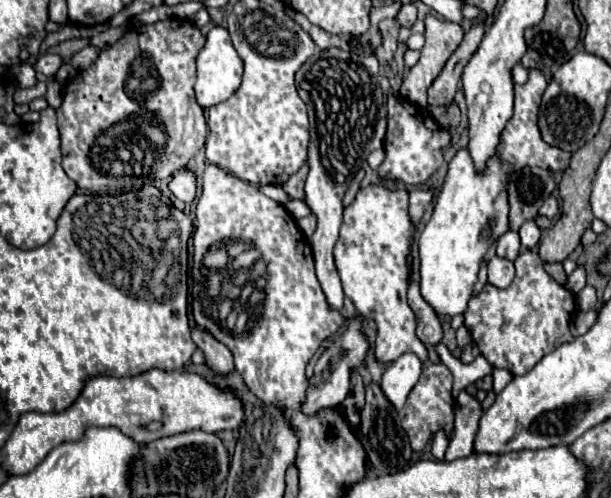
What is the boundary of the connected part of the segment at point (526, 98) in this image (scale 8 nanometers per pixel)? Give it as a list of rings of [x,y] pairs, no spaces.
[[[536,68],[528,70],[526,84],[514,84],[514,114],[508,120],[506,128],[502,130],[496,154],[492,158],[488,158],[484,172],[478,172],[474,168],[474,162],[472,162],[468,148],[460,148],[448,164],[446,180],[440,188],[438,198],[436,198],[434,212],[432,212],[432,216],[430,216],[428,224],[424,226],[420,240],[418,240],[418,248],[420,248],[420,292],[422,292],[422,298],[438,314],[456,316],[456,314],[462,314],[466,310],[468,300],[472,296],[472,288],[474,288],[476,278],[478,278],[480,264],[484,260],[484,254],[490,248],[490,240],[496,240],[494,236],[502,236],[510,228],[508,226],[508,176],[514,170],[520,170],[524,166],[540,166],[540,168],[546,168],[550,172],[564,172],[568,168],[572,154],[568,154],[566,150],[560,150],[556,146],[548,146],[542,140],[540,128],[536,126],[538,108],[540,108],[540,100],[542,100],[546,84],[548,82],[546,82],[544,74]]]

